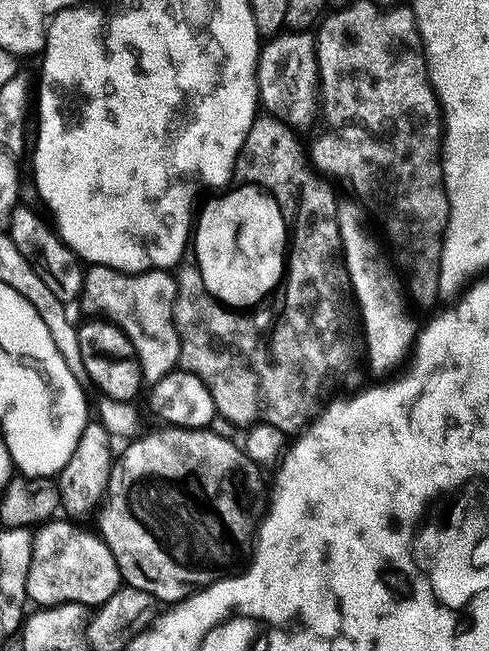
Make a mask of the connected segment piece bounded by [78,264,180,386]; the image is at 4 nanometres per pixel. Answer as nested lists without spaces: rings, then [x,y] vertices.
[[[91,265],[84,273],[84,285],[78,297],[78,304],[88,311],[88,314],[99,314],[111,324],[117,324],[130,338],[140,363],[140,374],[145,385],[151,386],[173,371],[180,362],[180,335],[174,322],[175,298],[178,291],[173,273],[168,270],[153,270],[150,272],[120,272],[110,266]]]

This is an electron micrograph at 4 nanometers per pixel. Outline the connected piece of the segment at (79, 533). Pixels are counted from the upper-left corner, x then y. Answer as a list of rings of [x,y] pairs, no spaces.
[[[53,518],[35,529],[30,570],[26,578],[28,600],[45,608],[52,608],[55,604],[104,604],[106,598],[122,587],[122,564],[116,558],[113,545],[95,531],[92,533],[79,528],[76,525],[79,523],[59,519]]]

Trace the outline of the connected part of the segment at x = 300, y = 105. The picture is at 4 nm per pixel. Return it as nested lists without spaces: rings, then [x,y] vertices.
[[[284,30],[261,47],[260,56],[256,60],[256,90],[263,111],[284,121],[293,129],[300,128],[317,117],[316,43],[311,31]]]

